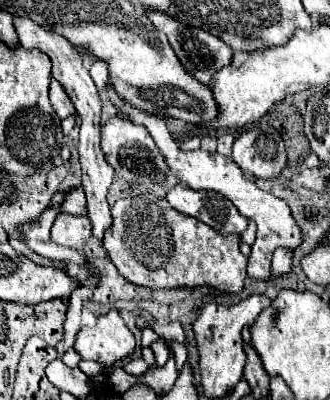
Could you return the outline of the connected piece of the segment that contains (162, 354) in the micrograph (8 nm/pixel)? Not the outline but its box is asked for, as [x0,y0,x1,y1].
[150,342,170,366]

